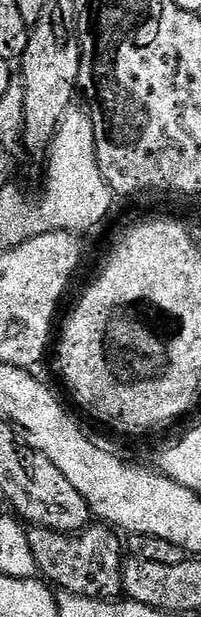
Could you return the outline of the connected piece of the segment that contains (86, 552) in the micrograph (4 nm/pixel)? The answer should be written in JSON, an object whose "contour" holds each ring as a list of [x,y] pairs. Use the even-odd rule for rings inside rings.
{"contour":[[[88,524],[79,532],[69,533],[61,536],[56,532],[45,533],[46,536],[41,540],[40,546],[44,549],[42,554],[42,566],[49,570],[56,577],[55,585],[64,586],[69,582],[73,591],[91,595],[92,582],[104,586],[107,582],[117,581],[118,575],[122,570],[122,557],[120,558],[120,542],[111,534],[113,531],[107,525]]]}

